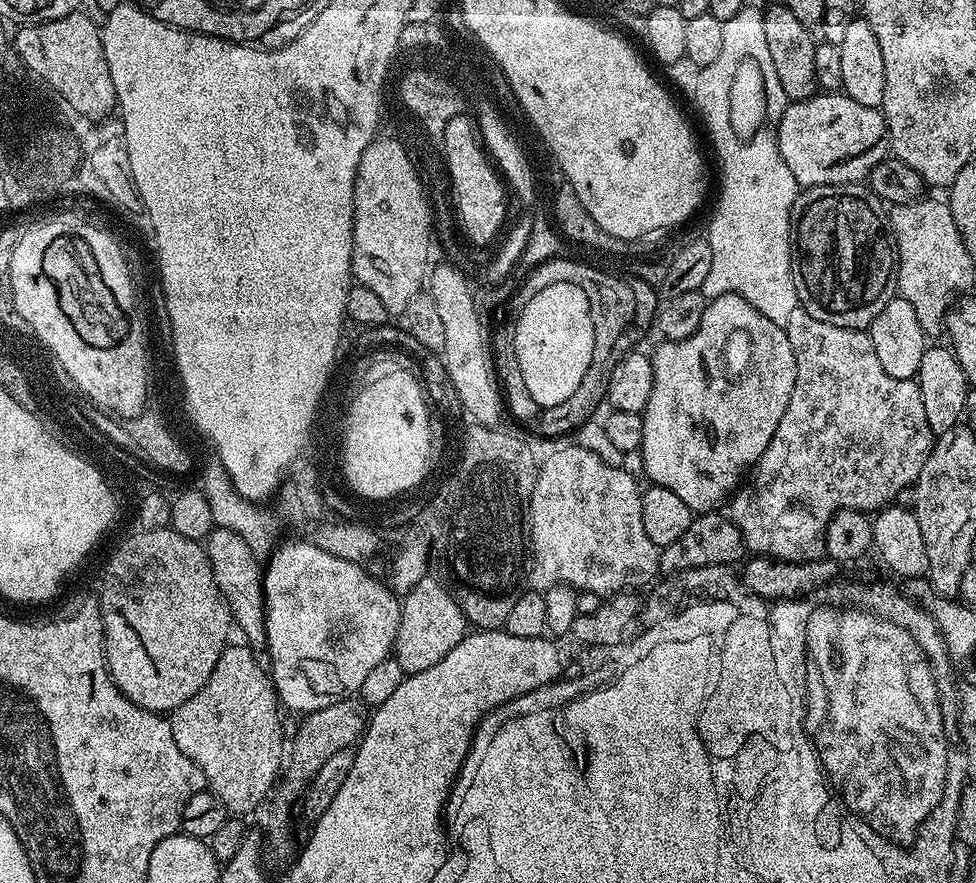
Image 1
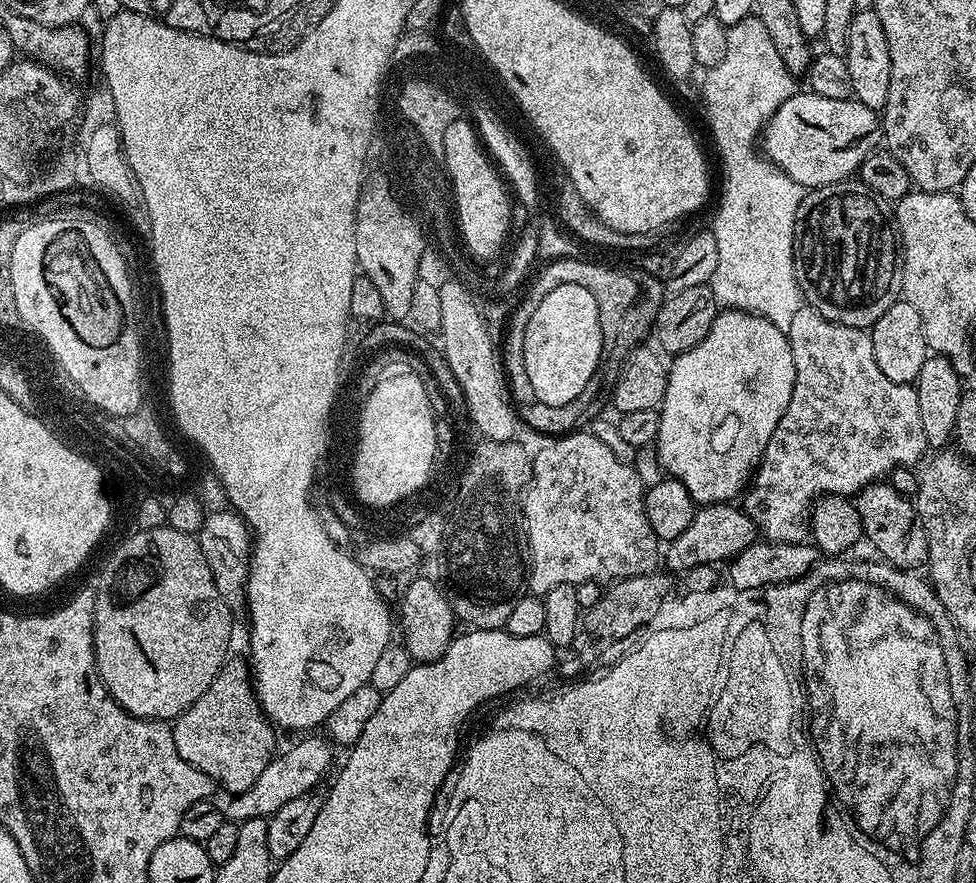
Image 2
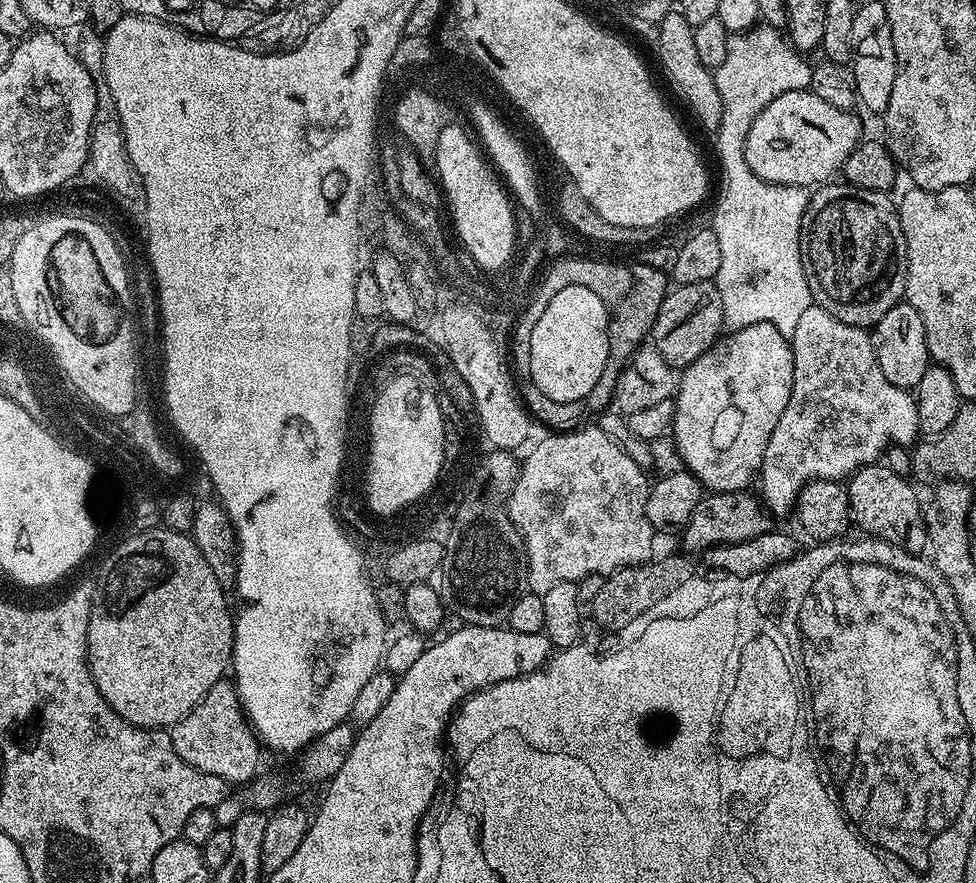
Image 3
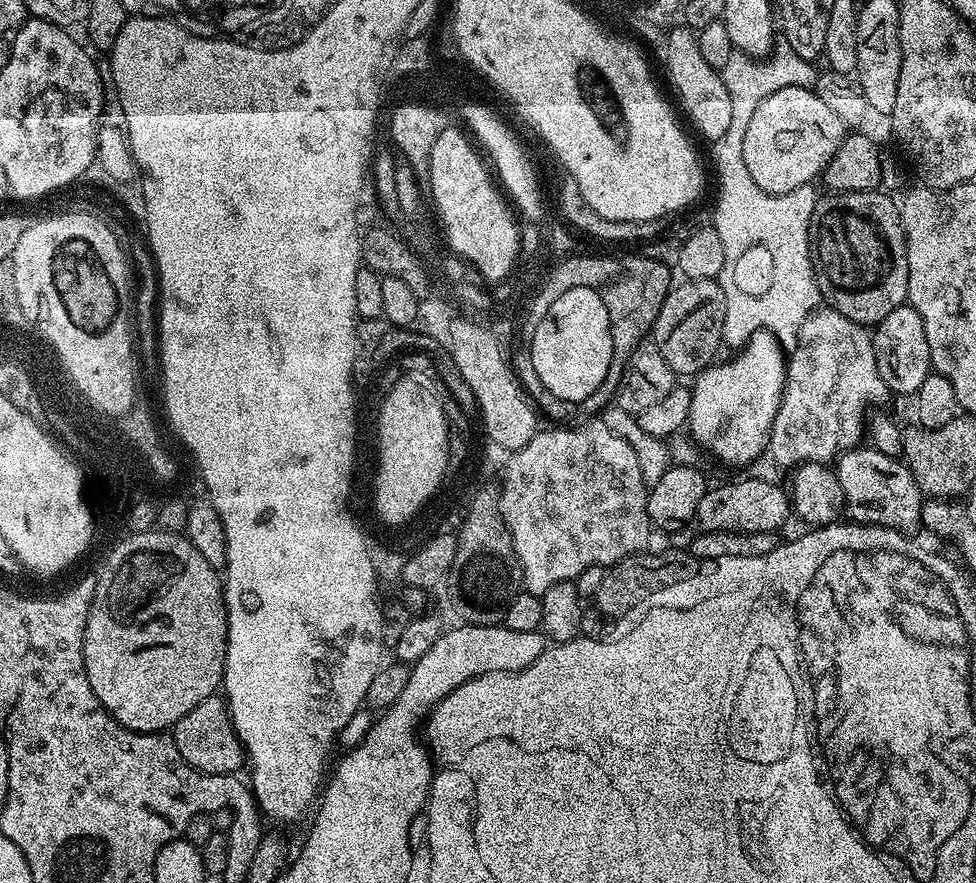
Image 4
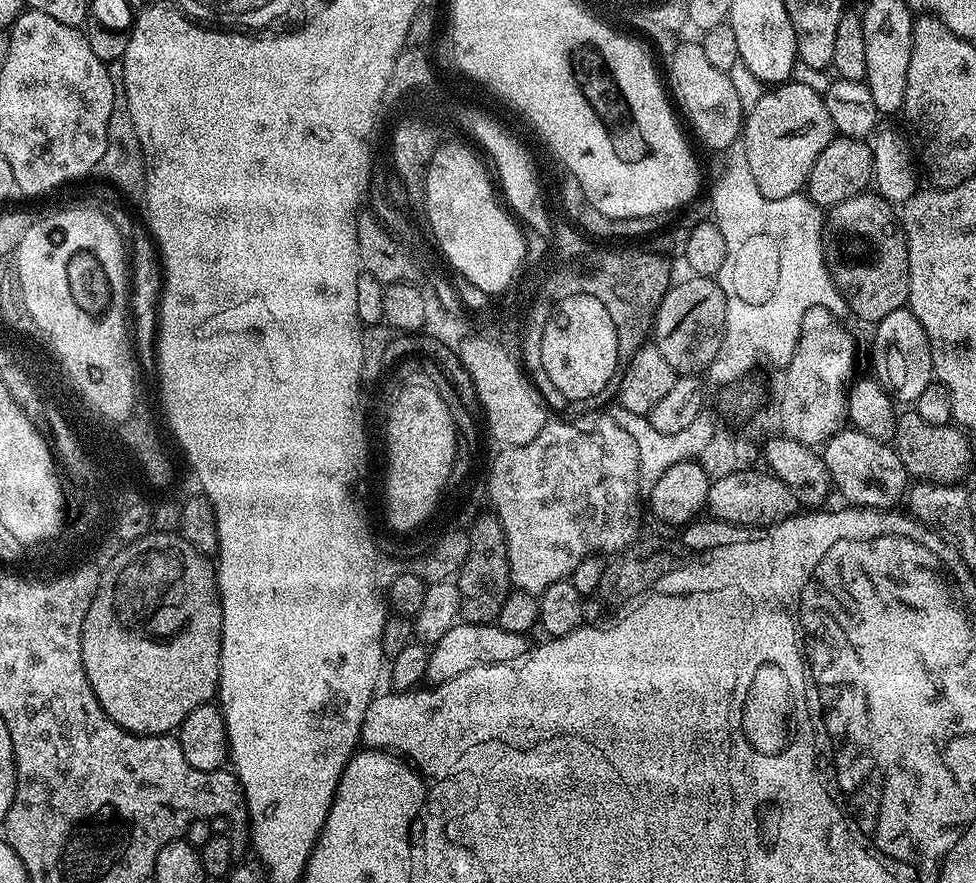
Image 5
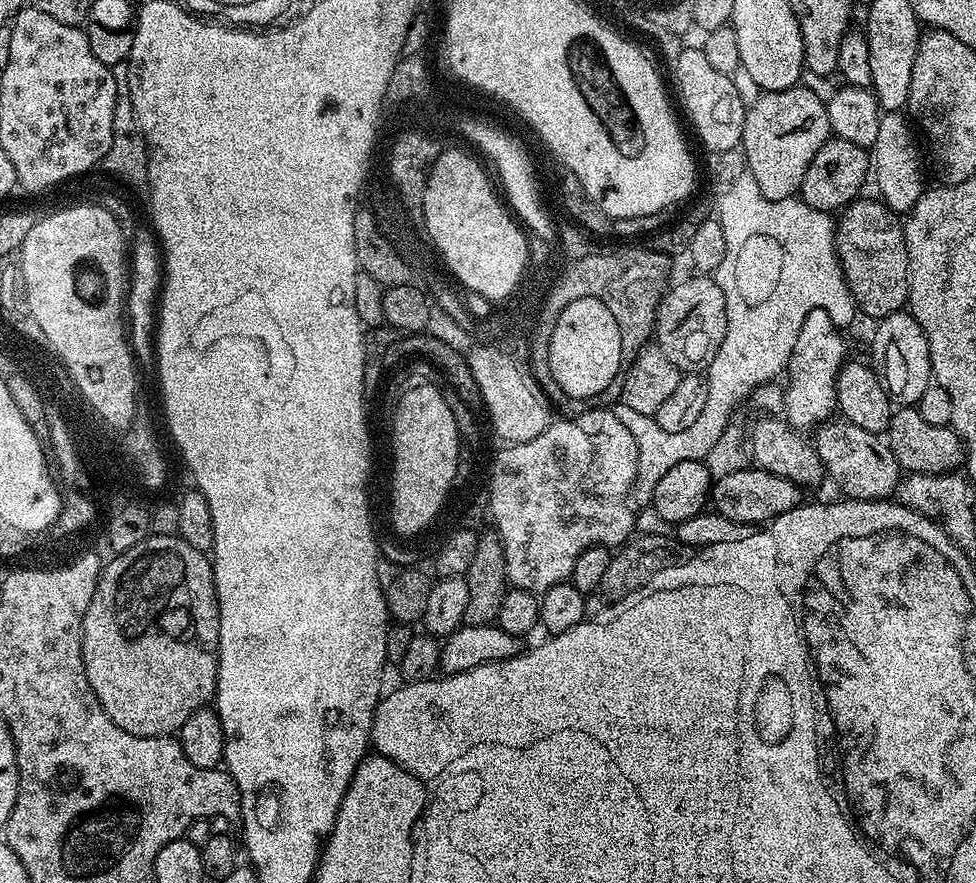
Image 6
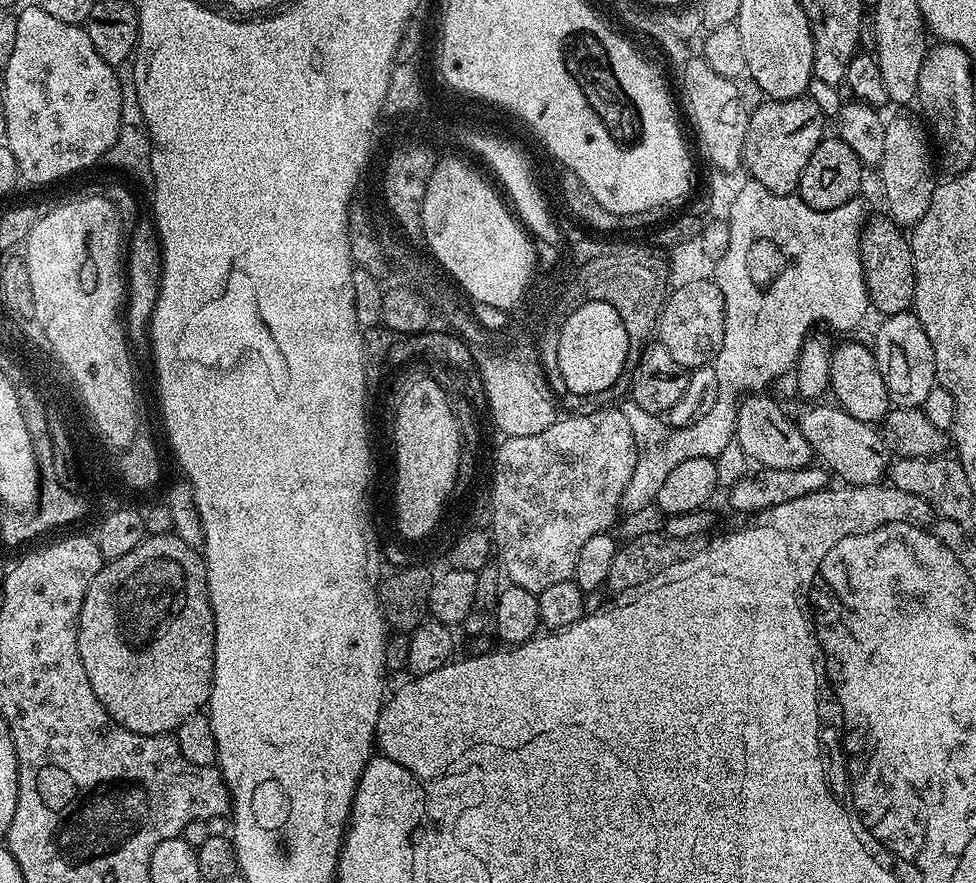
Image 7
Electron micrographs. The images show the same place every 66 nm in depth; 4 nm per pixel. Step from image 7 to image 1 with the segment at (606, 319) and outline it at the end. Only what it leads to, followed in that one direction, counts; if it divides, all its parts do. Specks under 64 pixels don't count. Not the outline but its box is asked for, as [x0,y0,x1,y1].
[512,283,594,410]

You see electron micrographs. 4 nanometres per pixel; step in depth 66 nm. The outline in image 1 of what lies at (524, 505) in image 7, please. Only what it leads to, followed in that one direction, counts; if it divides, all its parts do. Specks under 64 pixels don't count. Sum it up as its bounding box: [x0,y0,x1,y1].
[528,443,661,598]

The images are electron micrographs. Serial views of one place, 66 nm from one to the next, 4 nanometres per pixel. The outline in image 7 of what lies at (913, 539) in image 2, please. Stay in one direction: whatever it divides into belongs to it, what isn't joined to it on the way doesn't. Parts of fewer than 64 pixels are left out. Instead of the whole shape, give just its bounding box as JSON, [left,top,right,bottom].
[798,402,890,485]

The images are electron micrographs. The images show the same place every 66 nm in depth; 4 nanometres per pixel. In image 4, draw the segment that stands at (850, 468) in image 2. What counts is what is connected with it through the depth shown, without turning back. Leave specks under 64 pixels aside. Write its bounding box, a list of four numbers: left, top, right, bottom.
[766,306,890,470]

